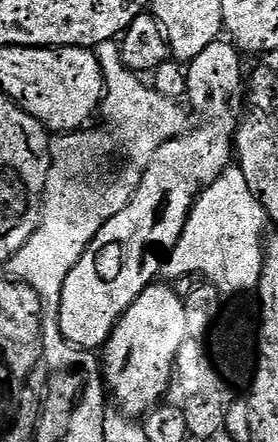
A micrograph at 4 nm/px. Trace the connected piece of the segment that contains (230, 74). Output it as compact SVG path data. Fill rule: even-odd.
M219 39L208 43L208 47L204 47L204 51L200 51L200 55L196 55L196 59L188 62L186 69L186 92L188 94L188 102L196 112L202 116L202 122L195 129L179 132L178 136L172 138L171 141L166 141L152 155L152 159L146 165L146 170L137 178L134 193L130 197L130 202L124 207L124 211L120 211L116 215L112 215L112 219L108 219L108 223L104 223L104 227L100 227L100 231L90 241L90 246L84 251L82 258L75 263L72 271L64 279L64 291L60 295L60 315L56 319L57 332L64 335L64 339L75 349L89 351L89 349L101 350L106 344L106 340L112 335L112 331L116 327L116 323L124 315L124 311L128 311L128 307L132 307L132 303L141 295L144 290L150 285L155 284L156 278L161 274L163 264L170 252L176 247L176 243L180 239L180 235L184 231L184 227L190 218L190 212L195 201L198 200L198 194L203 189L209 187L214 180L217 179L226 169L231 168L232 158L236 153L236 134L240 124L240 116L238 112L242 109L242 93L244 97L244 73L242 77L242 60L243 54L229 40Z

